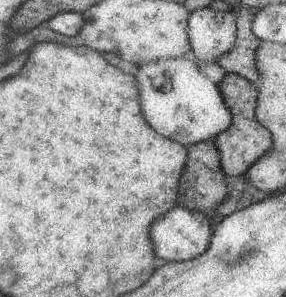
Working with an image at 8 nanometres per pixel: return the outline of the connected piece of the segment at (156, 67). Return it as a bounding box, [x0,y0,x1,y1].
[134,57,232,147]

